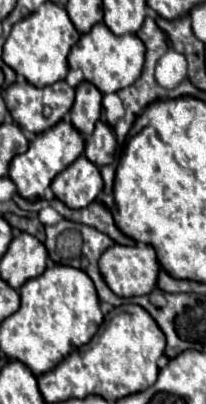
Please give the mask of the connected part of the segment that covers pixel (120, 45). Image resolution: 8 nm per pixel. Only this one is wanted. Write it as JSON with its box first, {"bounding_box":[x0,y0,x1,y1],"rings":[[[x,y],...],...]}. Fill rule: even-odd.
{"bounding_box":[68,22,146,94],"rings":[[[100,22],[92,26],[90,32],[82,34],[80,40],[72,46],[68,54],[68,64],[70,68],[80,68],[84,72],[84,80],[94,82],[96,88],[102,90],[102,94],[108,94],[130,86],[138,78],[144,64],[144,52],[146,46],[138,36],[134,34],[116,36],[104,22]]]}

